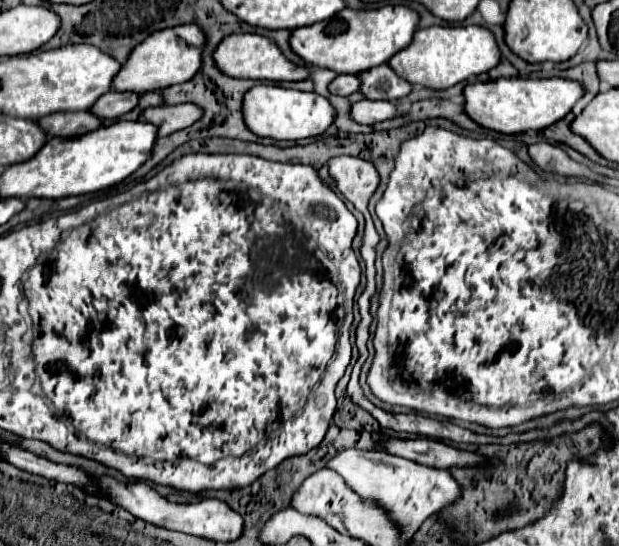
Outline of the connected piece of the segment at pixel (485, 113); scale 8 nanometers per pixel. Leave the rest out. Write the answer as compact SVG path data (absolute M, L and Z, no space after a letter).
M499 78L475 82L465 88L465 112L481 126L519 134L527 130L543 130L573 112L575 104L585 96L585 86L567 78Z

